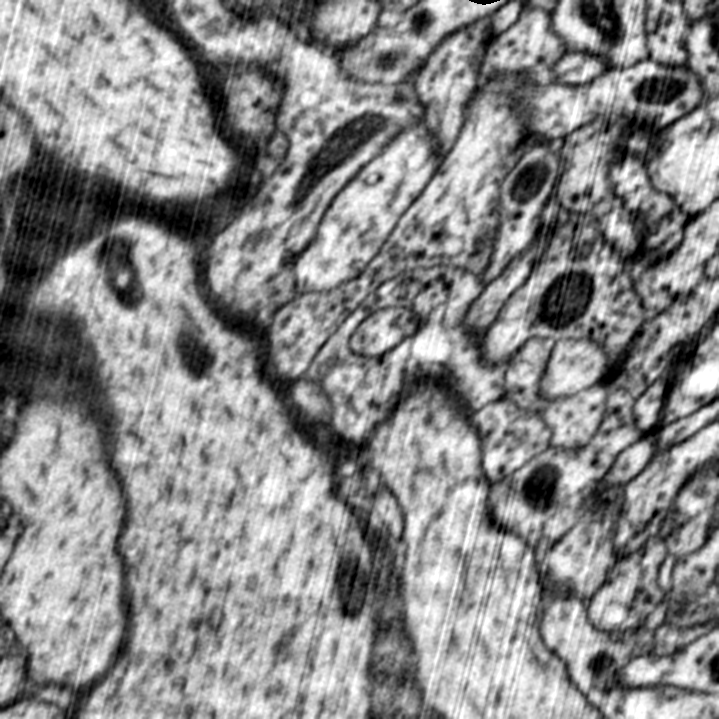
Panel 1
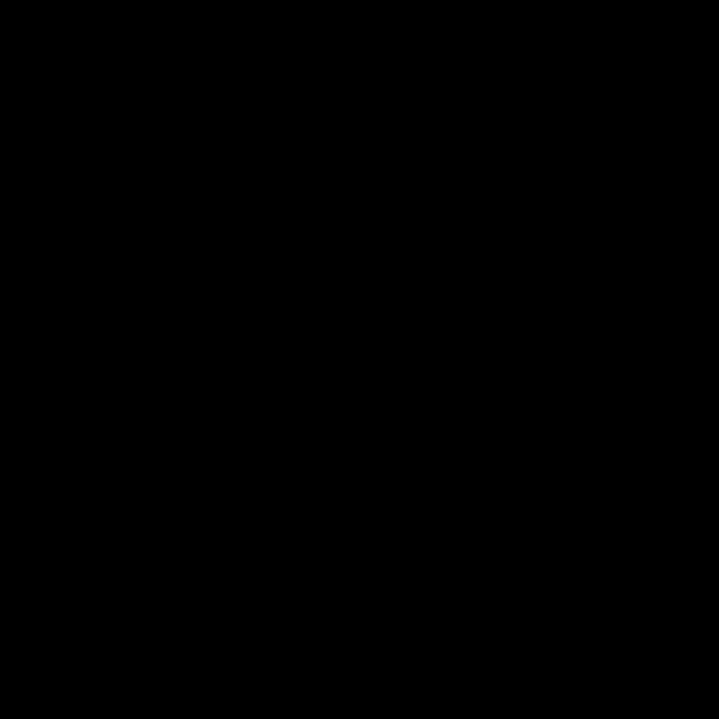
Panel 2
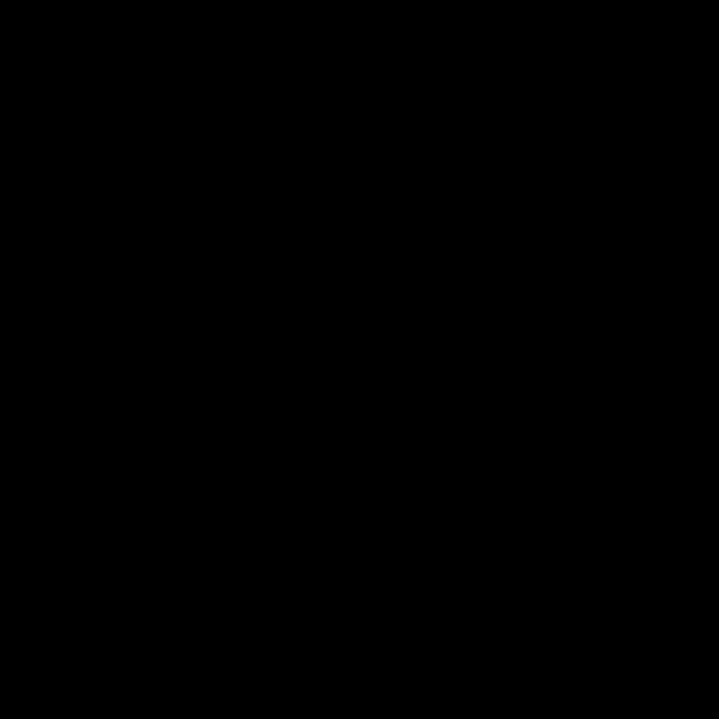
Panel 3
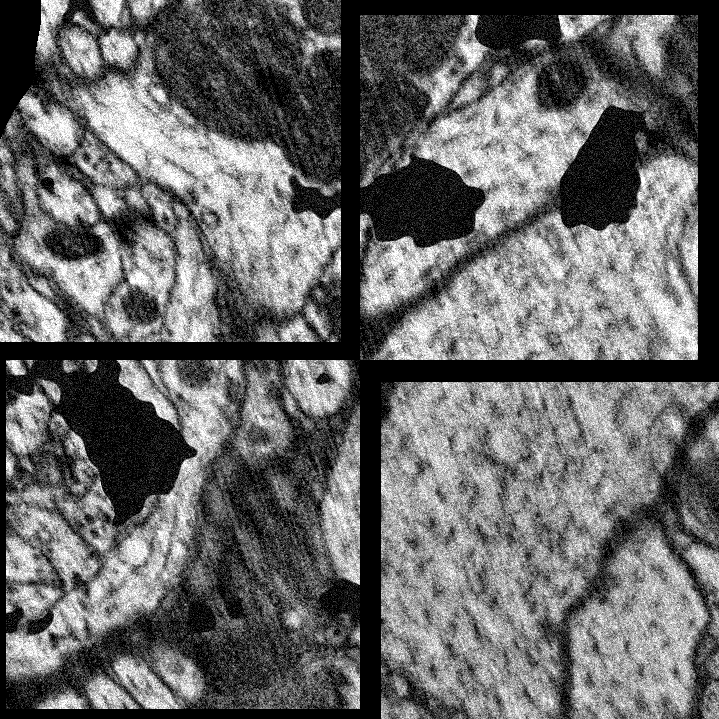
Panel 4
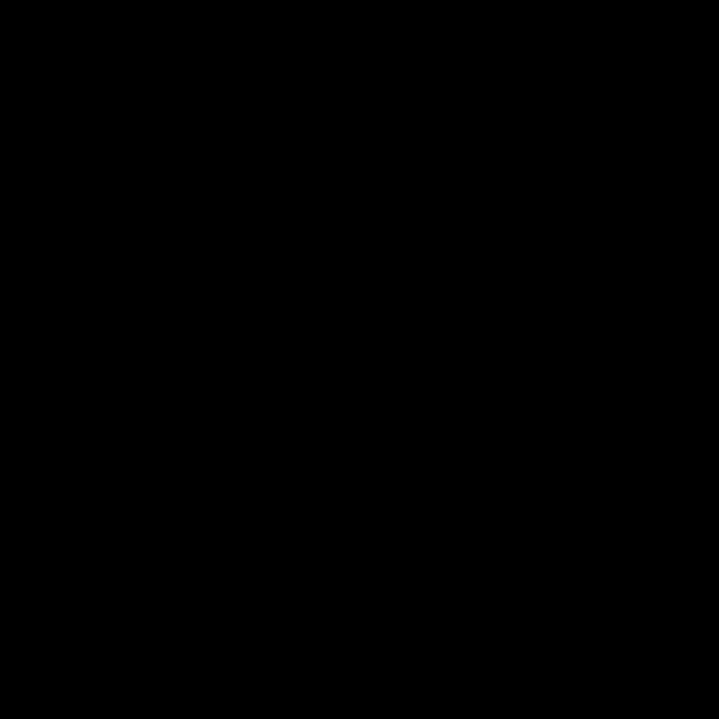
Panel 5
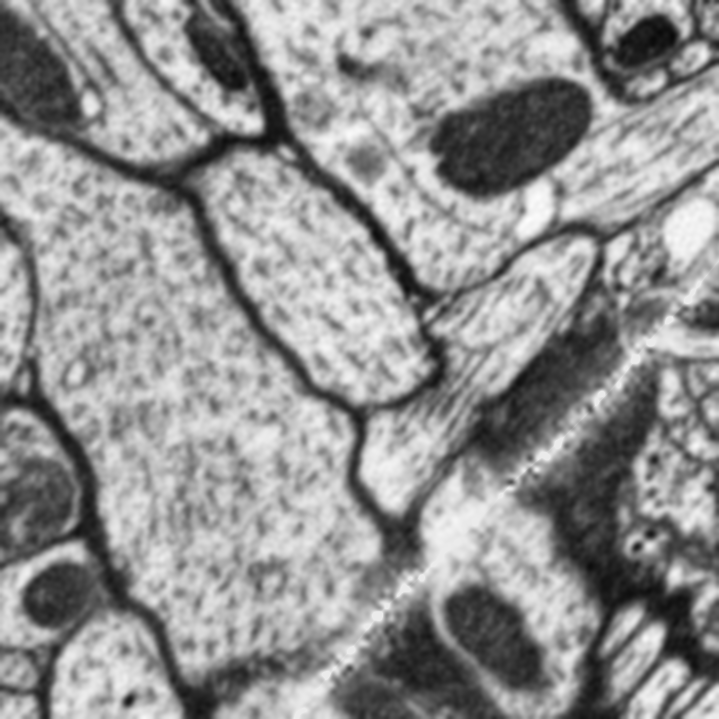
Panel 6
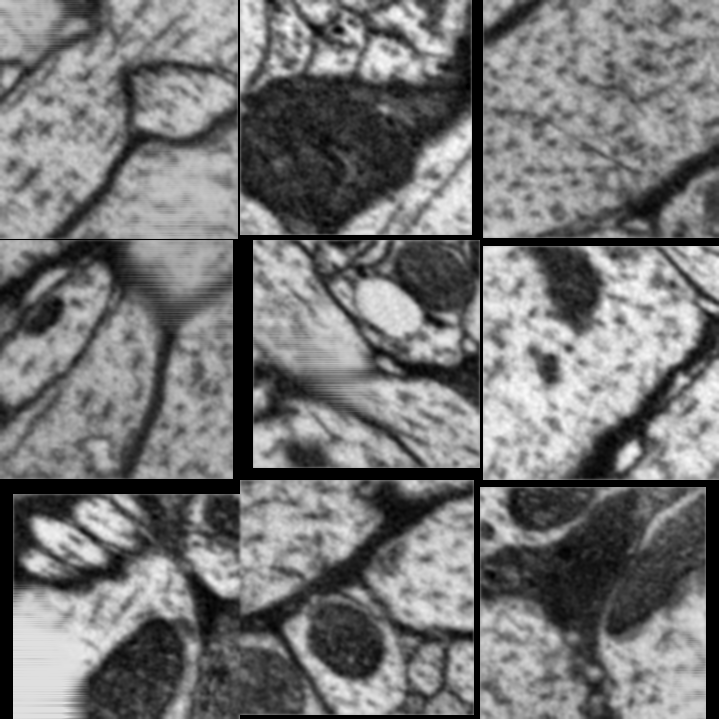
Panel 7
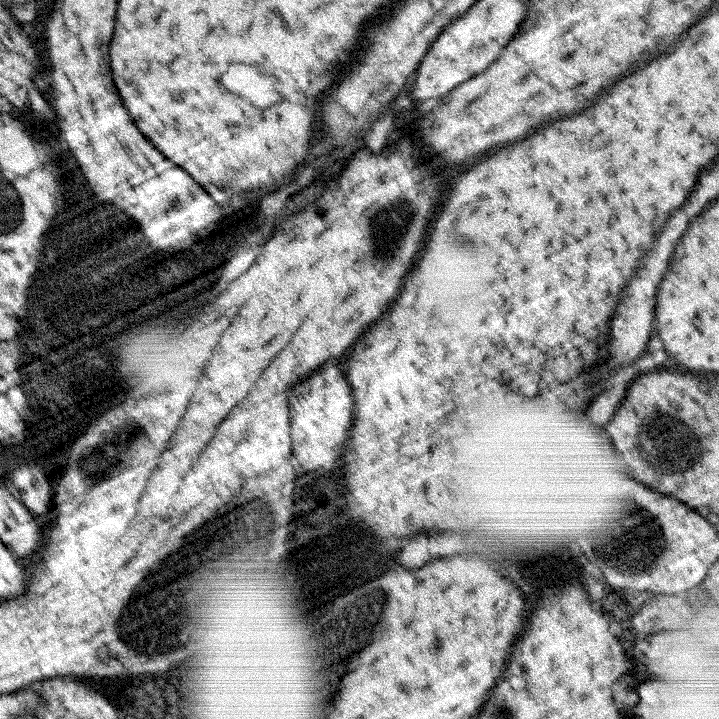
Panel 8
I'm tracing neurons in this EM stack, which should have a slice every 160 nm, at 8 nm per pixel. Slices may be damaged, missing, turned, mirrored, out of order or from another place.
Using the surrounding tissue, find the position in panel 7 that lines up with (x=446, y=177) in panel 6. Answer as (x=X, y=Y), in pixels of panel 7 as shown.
(x=605, y=330)

